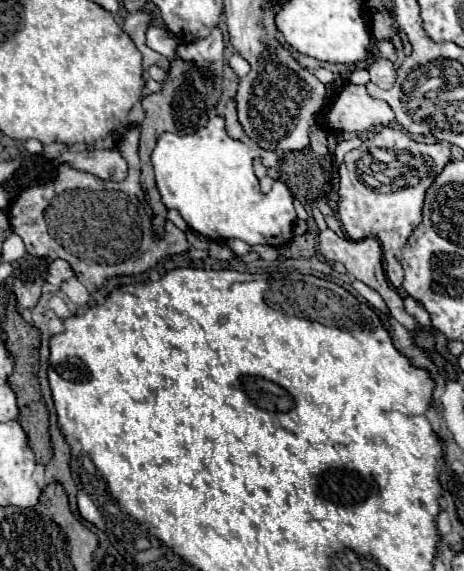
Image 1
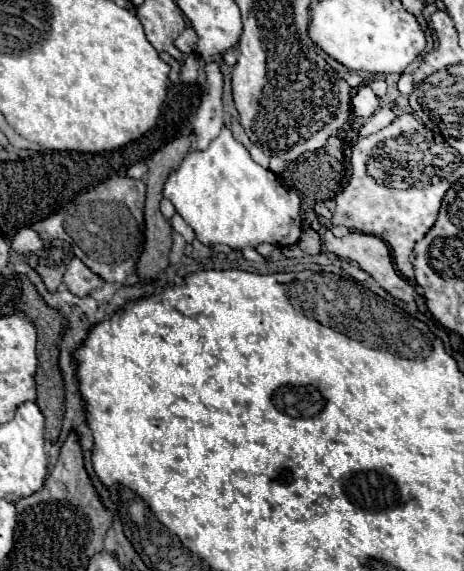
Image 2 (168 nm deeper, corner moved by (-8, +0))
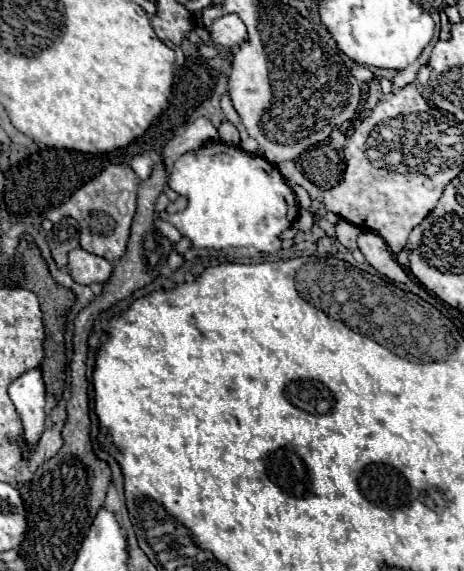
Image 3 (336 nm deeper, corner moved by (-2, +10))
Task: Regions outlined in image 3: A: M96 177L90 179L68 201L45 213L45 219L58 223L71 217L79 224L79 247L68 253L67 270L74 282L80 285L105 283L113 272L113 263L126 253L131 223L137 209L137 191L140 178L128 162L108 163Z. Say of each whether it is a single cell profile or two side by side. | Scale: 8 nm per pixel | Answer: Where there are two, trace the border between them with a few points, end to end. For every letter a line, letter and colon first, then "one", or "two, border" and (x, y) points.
A: two, border (78, 247), (92, 254), (104, 257), (112, 263)

